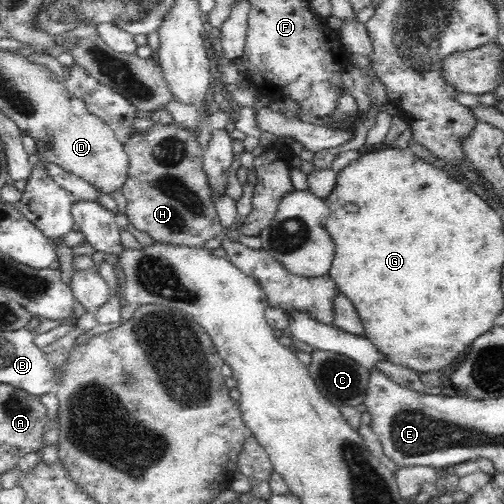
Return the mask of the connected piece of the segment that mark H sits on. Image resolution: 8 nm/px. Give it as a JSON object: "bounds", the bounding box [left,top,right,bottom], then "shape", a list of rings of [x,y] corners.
{"bounds":[122,124,223,247],"shape":[[[156,124],[148,132],[137,132],[124,142],[124,151],[129,158],[128,179],[122,188],[126,197],[125,214],[129,224],[140,232],[146,232],[155,242],[171,246],[199,247],[223,232],[223,226],[216,211],[208,175],[203,169],[202,147],[196,139],[198,133],[180,129],[178,125]]]}

